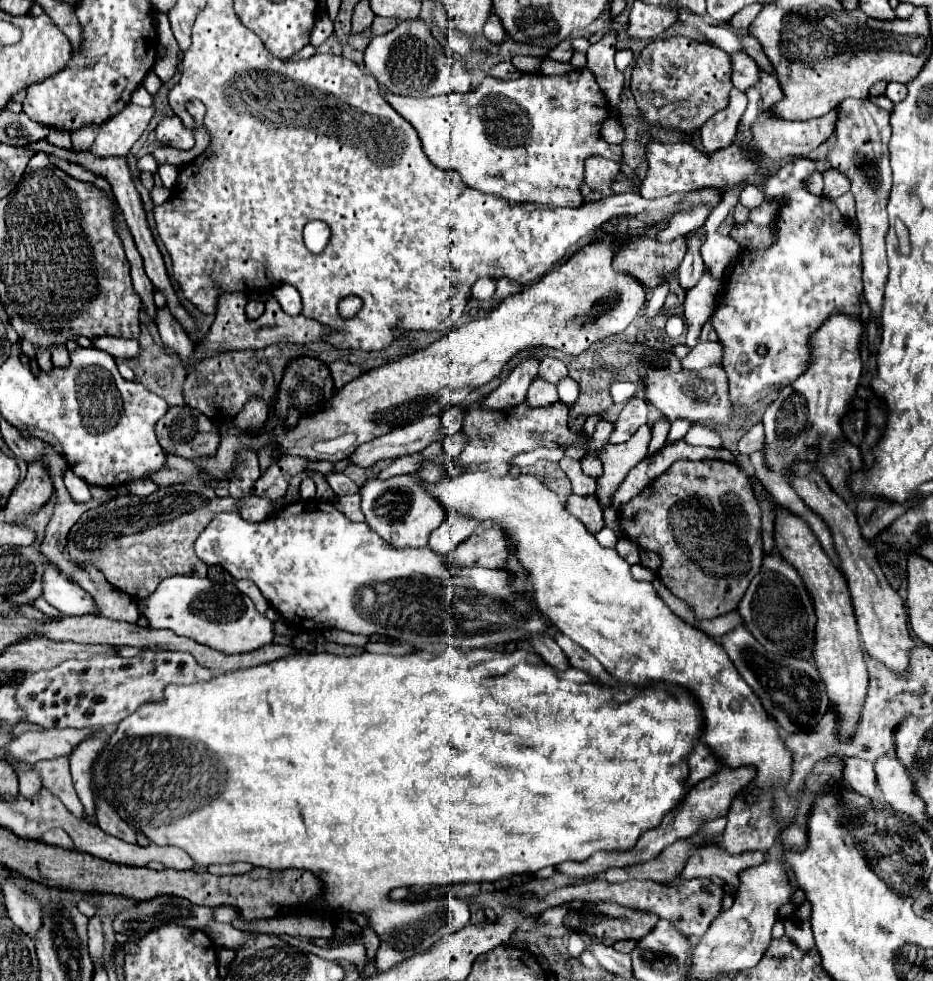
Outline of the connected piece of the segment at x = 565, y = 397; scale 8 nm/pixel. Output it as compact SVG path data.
M566 379L566 381L558 383L558 403L572 409L578 401L578 395L580 395L580 389L574 379Z

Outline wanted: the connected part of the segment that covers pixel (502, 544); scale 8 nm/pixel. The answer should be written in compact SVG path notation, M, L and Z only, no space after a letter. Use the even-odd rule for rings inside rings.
M494 525L462 541L456 551L448 555L448 563L462 567L496 569L506 563L508 555L508 537L504 535L504 529L500 529L500 525Z

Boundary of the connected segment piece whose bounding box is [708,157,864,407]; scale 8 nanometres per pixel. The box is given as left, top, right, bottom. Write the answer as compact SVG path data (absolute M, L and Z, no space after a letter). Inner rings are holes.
M798 157L794 159L792 163L786 163L784 167L778 167L778 169L772 169L766 177L764 177L764 197L768 201L776 201L778 203L778 219L776 219L776 225L774 225L774 243L768 245L766 249L744 249L734 265L734 269L730 271L730 275L726 277L724 281L724 293L720 297L720 301L716 303L716 309L712 313L712 317L708 319L712 329L716 331L720 343L724 345L724 371L728 373L730 377L730 401L738 407L750 407L754 405L756 401L764 399L768 393L772 393L774 389L784 389L788 385L792 385L812 363L812 347L810 347L810 337L822 327L822 323L826 323L826 319L830 315L850 315L850 317L860 317L860 311L862 311L862 301L864 301L864 287L862 287L862 243L860 243L860 237L856 231L852 231L850 227L850 221L846 217L842 217L842 213L838 211L838 207L826 199L826 197L820 197L820 195L814 195L808 191L808 177L816 171L816 165L812 159L808 157ZM758 347L766 347L766 355L760 355L758 353Z

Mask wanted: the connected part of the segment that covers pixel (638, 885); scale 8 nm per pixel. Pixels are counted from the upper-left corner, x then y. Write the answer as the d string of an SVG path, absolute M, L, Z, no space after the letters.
M596 879L596 881L588 881L582 885L570 885L570 887L562 887L552 891L550 895L546 895L544 899L530 899L526 903L528 911L544 911L556 905L562 905L566 901L574 901L574 899L586 899L586 901L612 901L618 905L626 905L632 909L642 909L642 911L650 911L656 913L660 919L668 919L674 925L678 925L678 929L686 931L688 935L692 935L694 939L702 937L710 923L718 917L720 913L720 905L722 905L722 897L724 897L724 889L716 887L710 879L690 879L690 881L682 881L682 879L672 879L672 881L626 881L626 883L608 883L606 879Z

